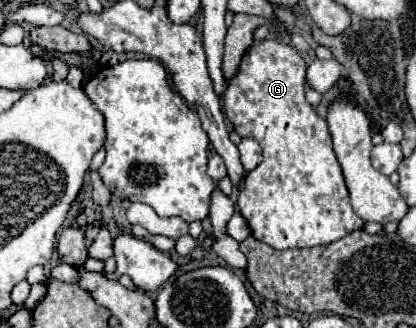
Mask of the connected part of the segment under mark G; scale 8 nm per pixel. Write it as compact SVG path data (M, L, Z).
M278 40L254 42L240 62L240 70L230 80L226 94L222 96L226 118L232 122L240 136L252 136L260 146L264 160L246 174L244 186L238 196L240 214L246 218L252 236L274 250L322 246L348 236L354 230L364 228L364 220L352 210L350 194L344 182L342 168L332 150L332 138L328 134L326 120L304 98L306 62L296 48Z

